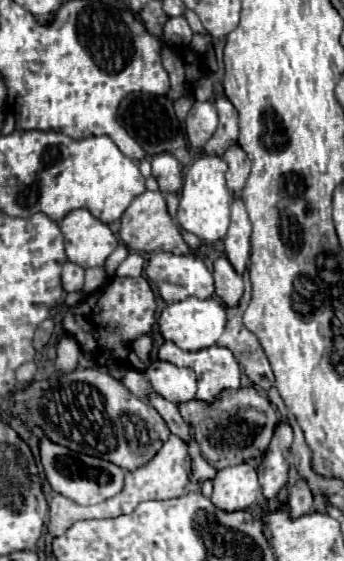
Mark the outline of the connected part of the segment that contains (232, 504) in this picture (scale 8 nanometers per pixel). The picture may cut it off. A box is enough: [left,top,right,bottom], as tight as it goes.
[212,464,258,512]

